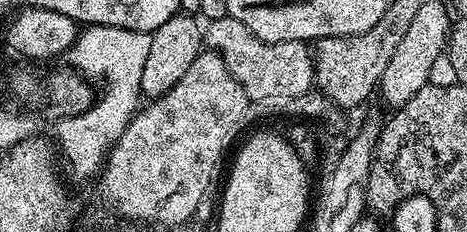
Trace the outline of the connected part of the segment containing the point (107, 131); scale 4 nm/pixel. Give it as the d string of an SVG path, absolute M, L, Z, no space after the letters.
M87 25L84 26L78 32L77 42L74 43L72 47L69 48L67 54L68 64L72 66L72 68L76 69L78 73L81 74L82 77L88 79L90 82L96 83L96 81L105 81L105 90L101 93L101 98L94 100L92 104L90 104L88 109L85 109L81 113L74 113L72 115L65 115L60 118L61 121L57 125L57 141L56 144L59 146L60 156L63 158L65 156L65 161L69 164L70 173L79 181L85 181L89 176L96 174L98 170L102 168L103 162L109 152L112 149L113 144L119 139L119 135L123 135L123 131L127 126L129 126L129 120L133 118L134 113L137 112L139 106L143 101L143 94L141 91L141 80L143 79L143 63L147 63L147 54L149 49L151 48L151 39L153 38L152 33L144 33L143 31L131 31L130 29L124 29L123 27L111 27L110 25Z

